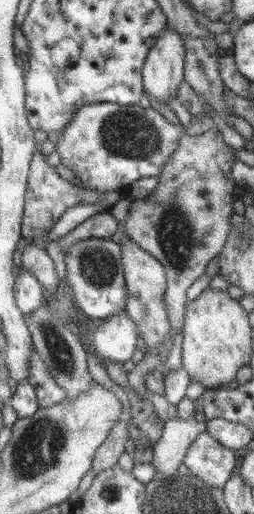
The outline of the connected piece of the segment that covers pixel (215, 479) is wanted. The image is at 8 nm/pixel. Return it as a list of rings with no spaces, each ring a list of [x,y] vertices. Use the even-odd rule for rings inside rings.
[[[203,431],[199,432],[193,442],[187,446],[187,451],[182,463],[189,469],[191,475],[202,480],[207,486],[211,488],[222,488],[231,476],[233,468],[235,467],[236,454],[229,448],[224,448],[212,436],[205,434]]]

